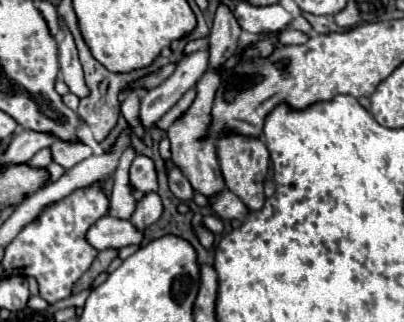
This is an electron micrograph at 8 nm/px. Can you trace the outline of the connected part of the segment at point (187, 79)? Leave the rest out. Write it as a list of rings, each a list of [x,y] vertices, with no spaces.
[[[209,48],[197,50],[189,56],[185,56],[177,70],[157,88],[147,90],[141,96],[141,108],[139,108],[139,122],[143,128],[151,128],[169,108],[177,104],[177,100],[197,84],[197,80],[205,74],[209,68]]]

